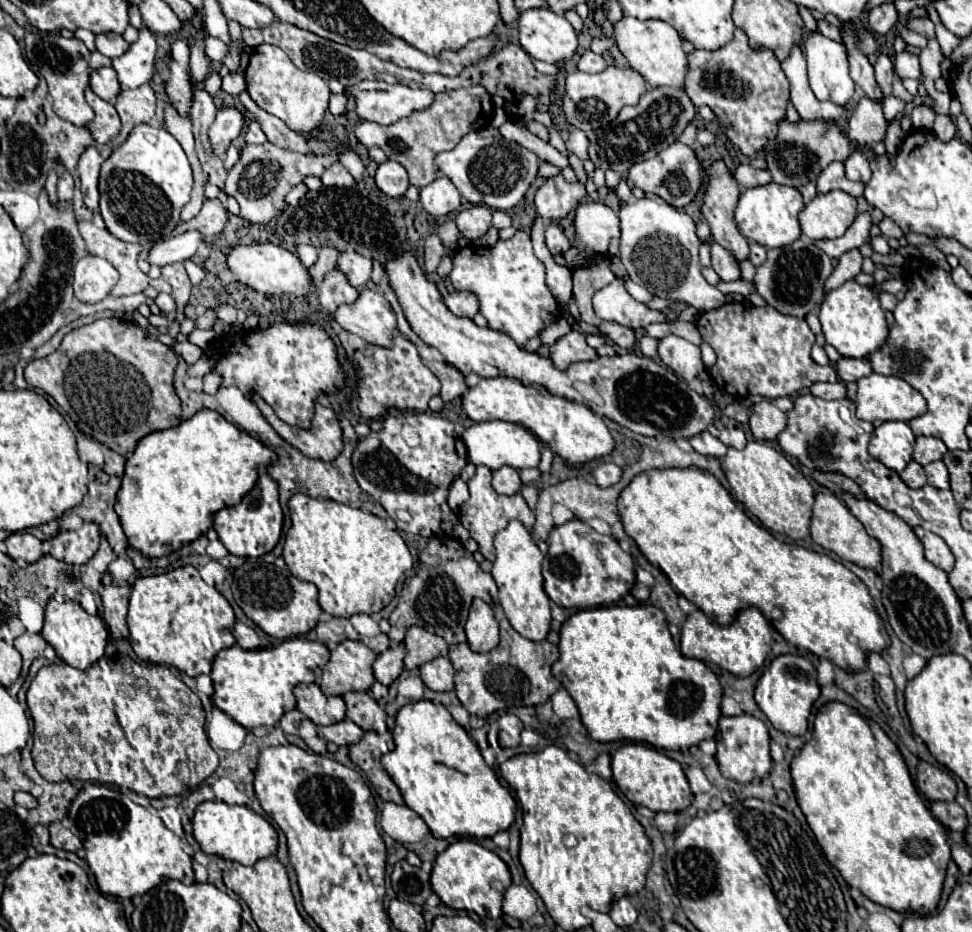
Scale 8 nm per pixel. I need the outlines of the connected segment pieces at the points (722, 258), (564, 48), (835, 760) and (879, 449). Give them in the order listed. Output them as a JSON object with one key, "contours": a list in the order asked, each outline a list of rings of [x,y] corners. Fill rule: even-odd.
{"contours":[[[[709,240],[709,244],[711,244],[711,262],[713,262],[711,266],[719,274],[719,278],[725,280],[725,282],[739,280],[741,270],[739,270],[737,258],[727,248],[723,248],[721,244],[717,244],[715,240]]],[[[551,8],[523,10],[519,16],[519,42],[535,60],[561,64],[577,52],[577,34],[565,16],[555,14]]],[[[825,704],[817,712],[811,740],[791,762],[791,778],[809,828],[827,860],[841,872],[849,886],[861,890],[871,902],[897,912],[931,914],[937,910],[947,864],[951,860],[949,836],[919,796],[901,752],[875,722],[871,728],[871,722],[847,704]],[[915,834],[931,838],[933,850],[927,858],[907,858],[903,854],[903,842],[907,842],[907,838],[915,838]]],[[[883,422],[871,436],[869,454],[889,470],[901,472],[911,462],[913,444],[915,436],[907,422]]]]}

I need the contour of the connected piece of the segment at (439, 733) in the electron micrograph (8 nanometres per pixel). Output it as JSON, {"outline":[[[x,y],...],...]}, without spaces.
{"outline":[[[429,700],[409,702],[405,704],[393,728],[395,750],[387,752],[381,758],[383,768],[389,772],[393,782],[403,794],[405,804],[415,810],[425,824],[429,826],[435,838],[451,838],[451,836],[473,836],[473,838],[489,838],[499,830],[507,830],[515,820],[515,800],[513,796],[499,784],[495,772],[485,764],[477,744],[469,738],[469,734],[459,726],[443,704],[433,704]]]}

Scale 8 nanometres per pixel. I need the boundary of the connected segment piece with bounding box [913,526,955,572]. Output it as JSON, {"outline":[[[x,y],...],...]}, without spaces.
{"outline":[[[917,526],[917,528],[913,528],[913,530],[915,530],[917,538],[921,540],[921,544],[923,544],[923,548],[925,548],[925,558],[927,558],[929,562],[933,562],[935,566],[939,566],[941,570],[951,572],[953,566],[955,566],[955,556],[953,556],[953,552],[949,550],[949,546],[945,544],[945,540],[943,540],[941,536],[937,536],[937,534],[921,528],[921,526]]]}

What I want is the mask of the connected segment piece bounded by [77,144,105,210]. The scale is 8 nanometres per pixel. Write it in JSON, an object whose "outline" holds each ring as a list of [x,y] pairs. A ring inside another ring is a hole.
{"outline":[[[91,144],[85,148],[85,152],[79,158],[79,178],[81,178],[81,192],[83,200],[89,210],[99,210],[99,192],[97,192],[97,178],[99,178],[99,168],[103,164],[103,156],[99,150]]]}

